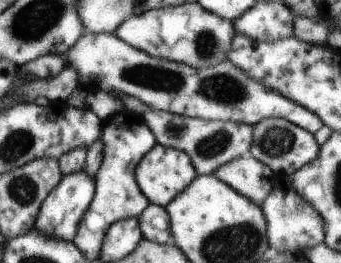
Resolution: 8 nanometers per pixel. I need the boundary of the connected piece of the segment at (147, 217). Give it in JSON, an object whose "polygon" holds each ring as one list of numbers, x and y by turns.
{"polygon":[[150,202,138,218,144,239,163,245,175,244,170,234,170,218,166,207]]}

